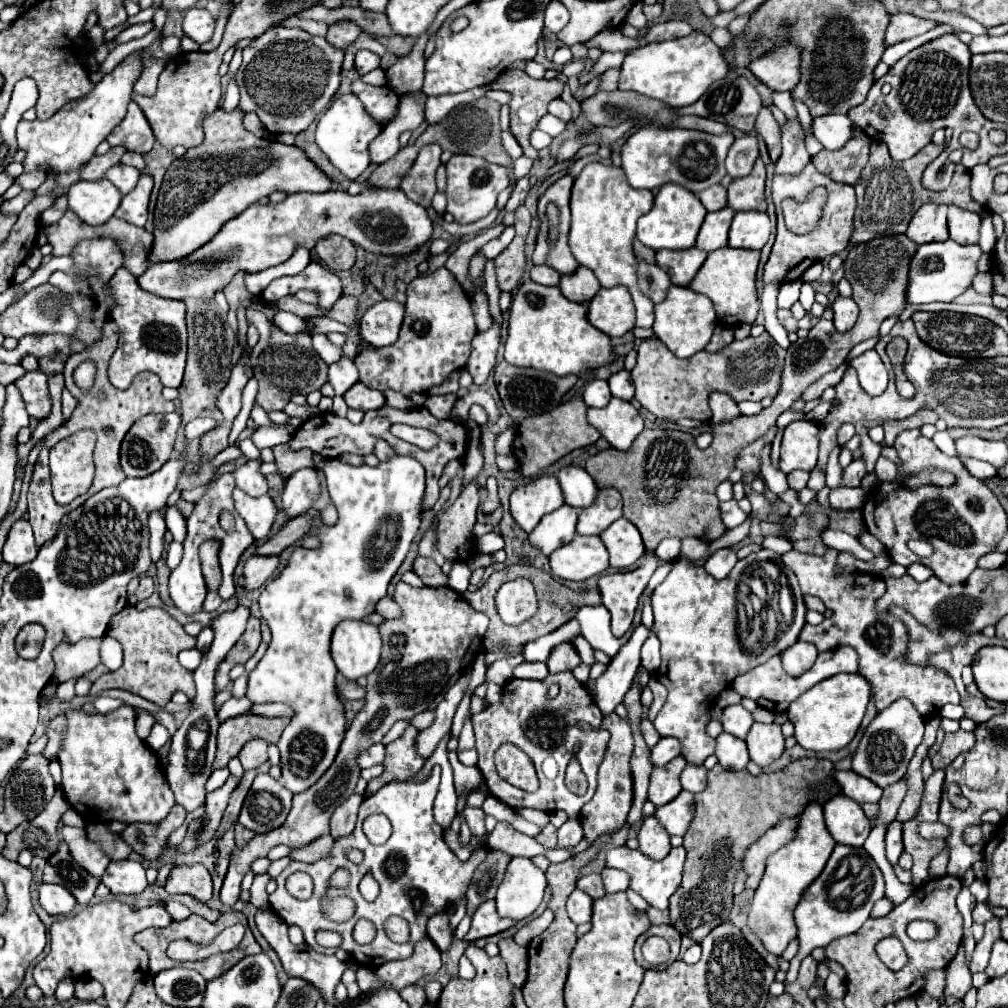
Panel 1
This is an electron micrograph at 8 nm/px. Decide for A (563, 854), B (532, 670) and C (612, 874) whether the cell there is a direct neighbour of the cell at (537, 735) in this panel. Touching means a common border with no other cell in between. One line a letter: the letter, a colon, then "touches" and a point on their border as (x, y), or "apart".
A: apart
B: touches (531, 678)
C: apart

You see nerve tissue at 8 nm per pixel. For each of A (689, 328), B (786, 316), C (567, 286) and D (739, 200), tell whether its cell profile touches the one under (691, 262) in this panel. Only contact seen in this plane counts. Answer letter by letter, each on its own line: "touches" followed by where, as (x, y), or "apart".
A: touches (680, 285)
B: apart
C: apart
D: apart

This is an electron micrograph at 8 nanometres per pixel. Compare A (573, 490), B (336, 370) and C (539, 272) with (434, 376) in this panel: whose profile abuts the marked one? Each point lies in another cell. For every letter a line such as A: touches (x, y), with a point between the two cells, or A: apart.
A: apart
B: touches (357, 369)
C: apart

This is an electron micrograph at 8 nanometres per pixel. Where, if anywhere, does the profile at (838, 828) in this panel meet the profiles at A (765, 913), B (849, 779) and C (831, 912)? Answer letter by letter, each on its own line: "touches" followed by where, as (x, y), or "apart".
A: touches (827, 827)
B: touches (850, 797)
C: touches (849, 846)

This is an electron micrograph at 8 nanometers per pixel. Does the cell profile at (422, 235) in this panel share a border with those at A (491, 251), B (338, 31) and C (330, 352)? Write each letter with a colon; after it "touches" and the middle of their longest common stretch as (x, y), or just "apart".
A: apart
B: apart
C: apart

